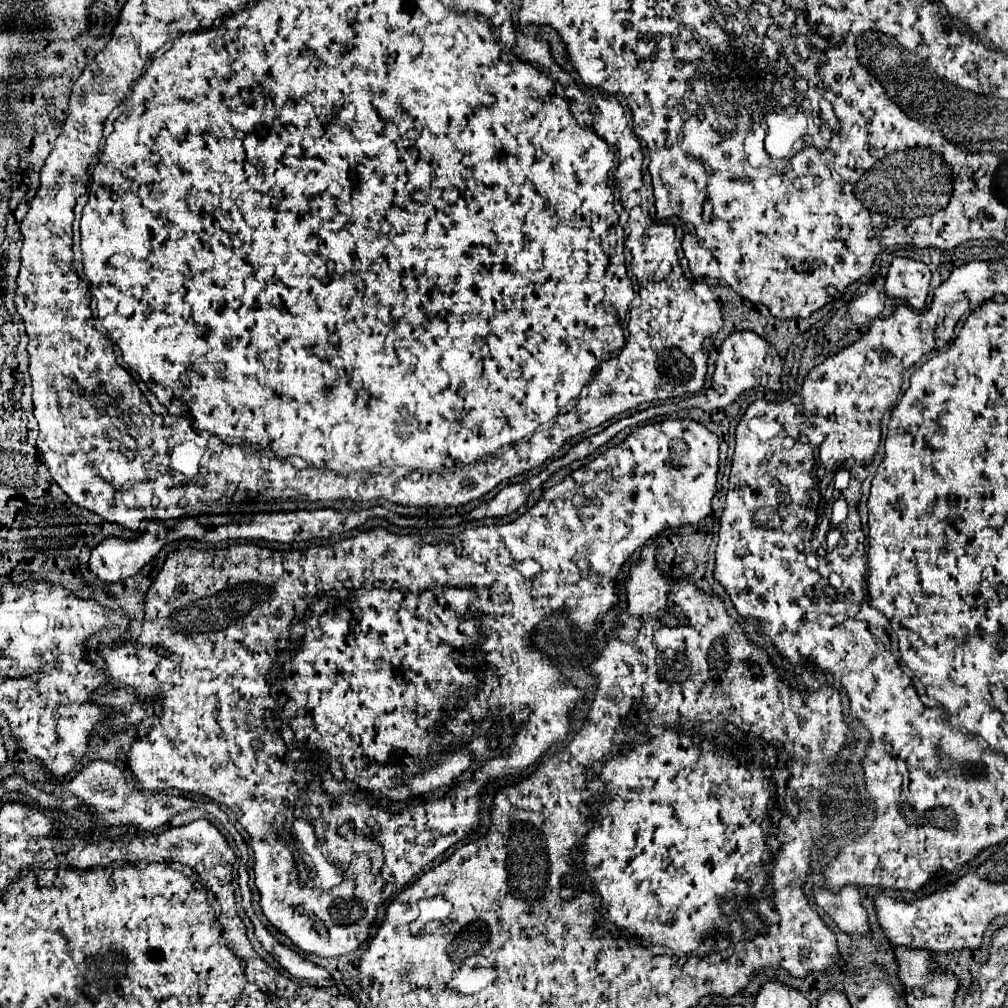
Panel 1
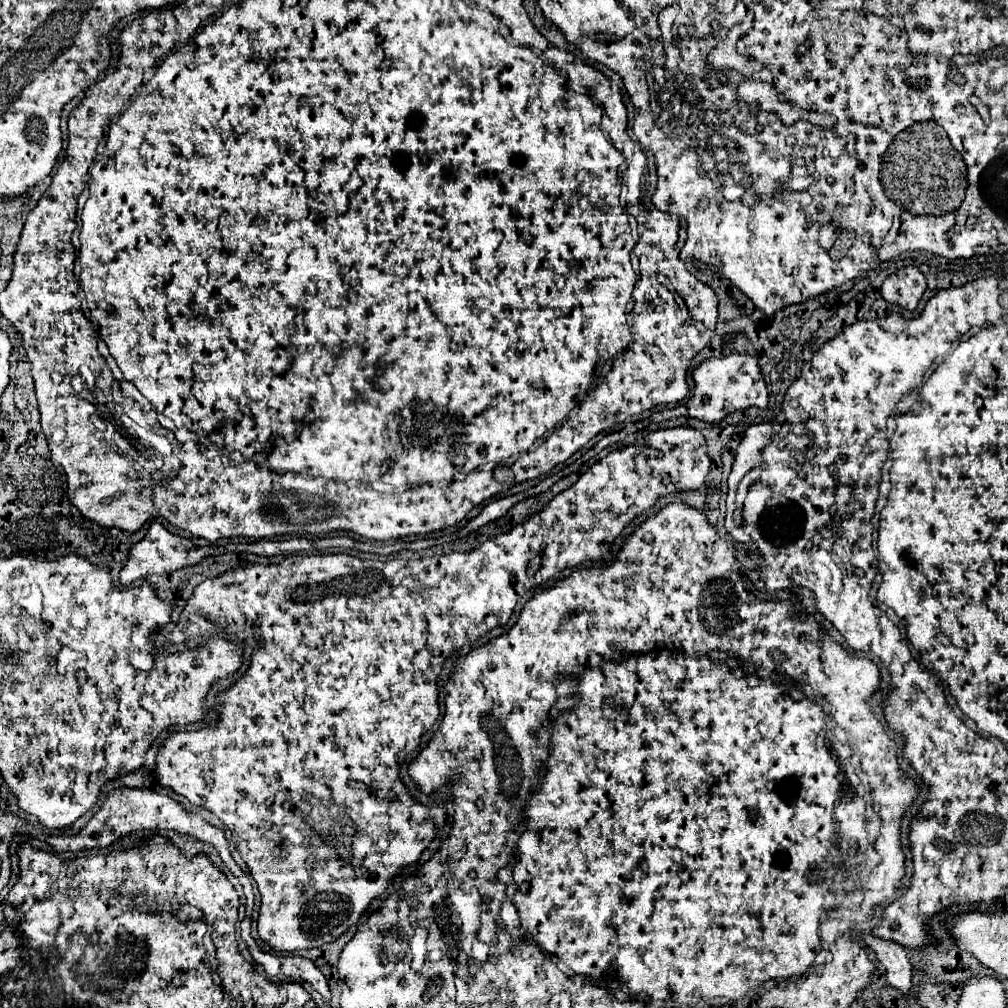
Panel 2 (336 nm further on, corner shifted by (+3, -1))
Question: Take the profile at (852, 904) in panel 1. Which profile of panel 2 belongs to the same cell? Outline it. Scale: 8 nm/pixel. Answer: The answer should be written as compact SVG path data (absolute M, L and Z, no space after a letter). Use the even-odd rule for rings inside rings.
M864 934L862 940L870 950L876 952L876 958L884 964L888 986L896 988L902 994L908 992L912 988L912 964L906 956L906 948L872 934Z

